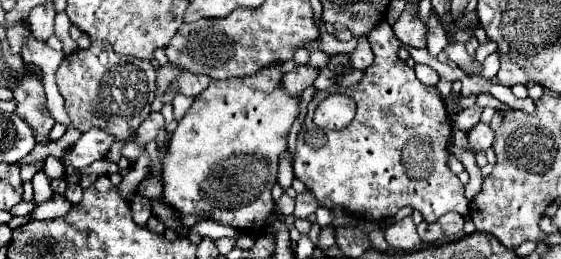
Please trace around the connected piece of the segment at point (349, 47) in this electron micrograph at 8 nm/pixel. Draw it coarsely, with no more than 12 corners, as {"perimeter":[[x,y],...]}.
{"perimeter":[[322,18],[322,39],[309,42],[304,48],[318,49],[329,55],[352,53],[357,46],[354,37],[339,41],[327,32]]}

